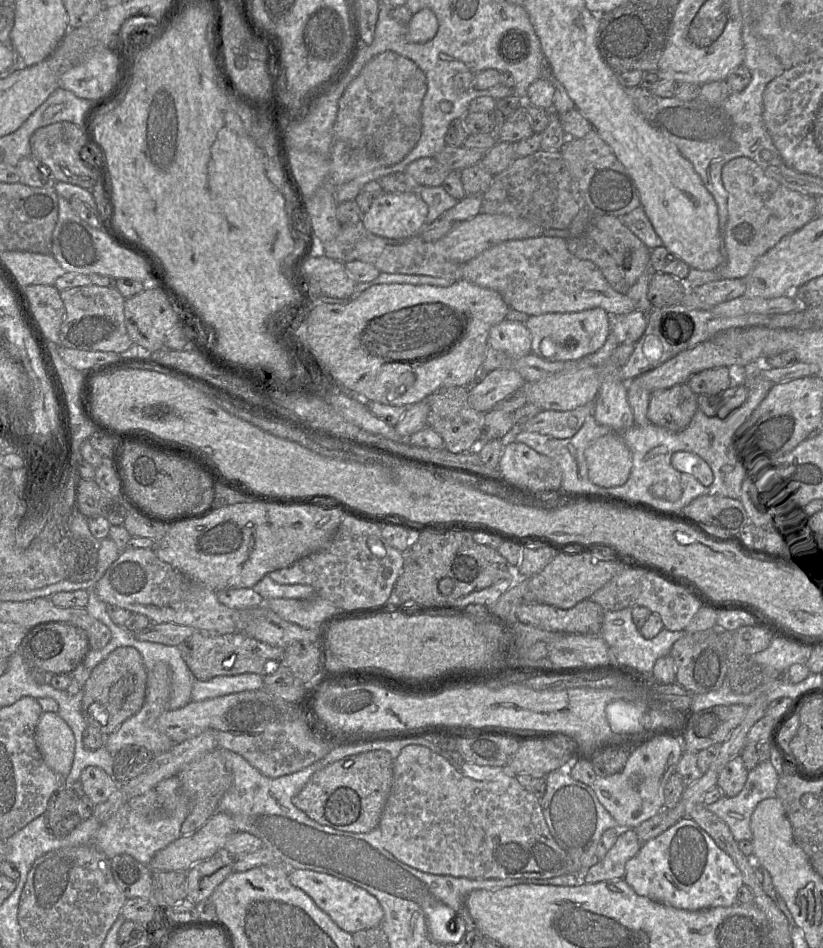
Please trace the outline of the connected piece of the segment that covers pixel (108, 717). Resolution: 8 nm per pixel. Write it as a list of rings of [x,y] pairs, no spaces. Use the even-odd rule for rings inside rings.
[[[123,646],[111,652],[91,672],[84,685],[82,713],[88,725],[97,728],[104,736],[115,731],[125,720],[136,714],[143,706],[146,695],[147,670],[138,650]]]

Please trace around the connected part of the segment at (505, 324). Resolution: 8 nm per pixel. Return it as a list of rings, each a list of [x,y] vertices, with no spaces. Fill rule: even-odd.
[[[505,319],[491,328],[488,346],[519,359],[531,353],[531,336],[524,323]]]

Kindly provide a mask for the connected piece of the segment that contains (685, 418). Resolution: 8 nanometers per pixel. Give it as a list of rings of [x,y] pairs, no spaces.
[[[686,383],[653,391],[647,411],[649,423],[673,432],[683,430],[698,409],[697,396]]]

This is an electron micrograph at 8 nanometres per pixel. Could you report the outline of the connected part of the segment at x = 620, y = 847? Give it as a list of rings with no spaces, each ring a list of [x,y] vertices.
[[[621,829],[617,841],[606,856],[589,868],[583,877],[584,884],[622,879],[626,863],[636,856],[642,843],[634,829]]]

